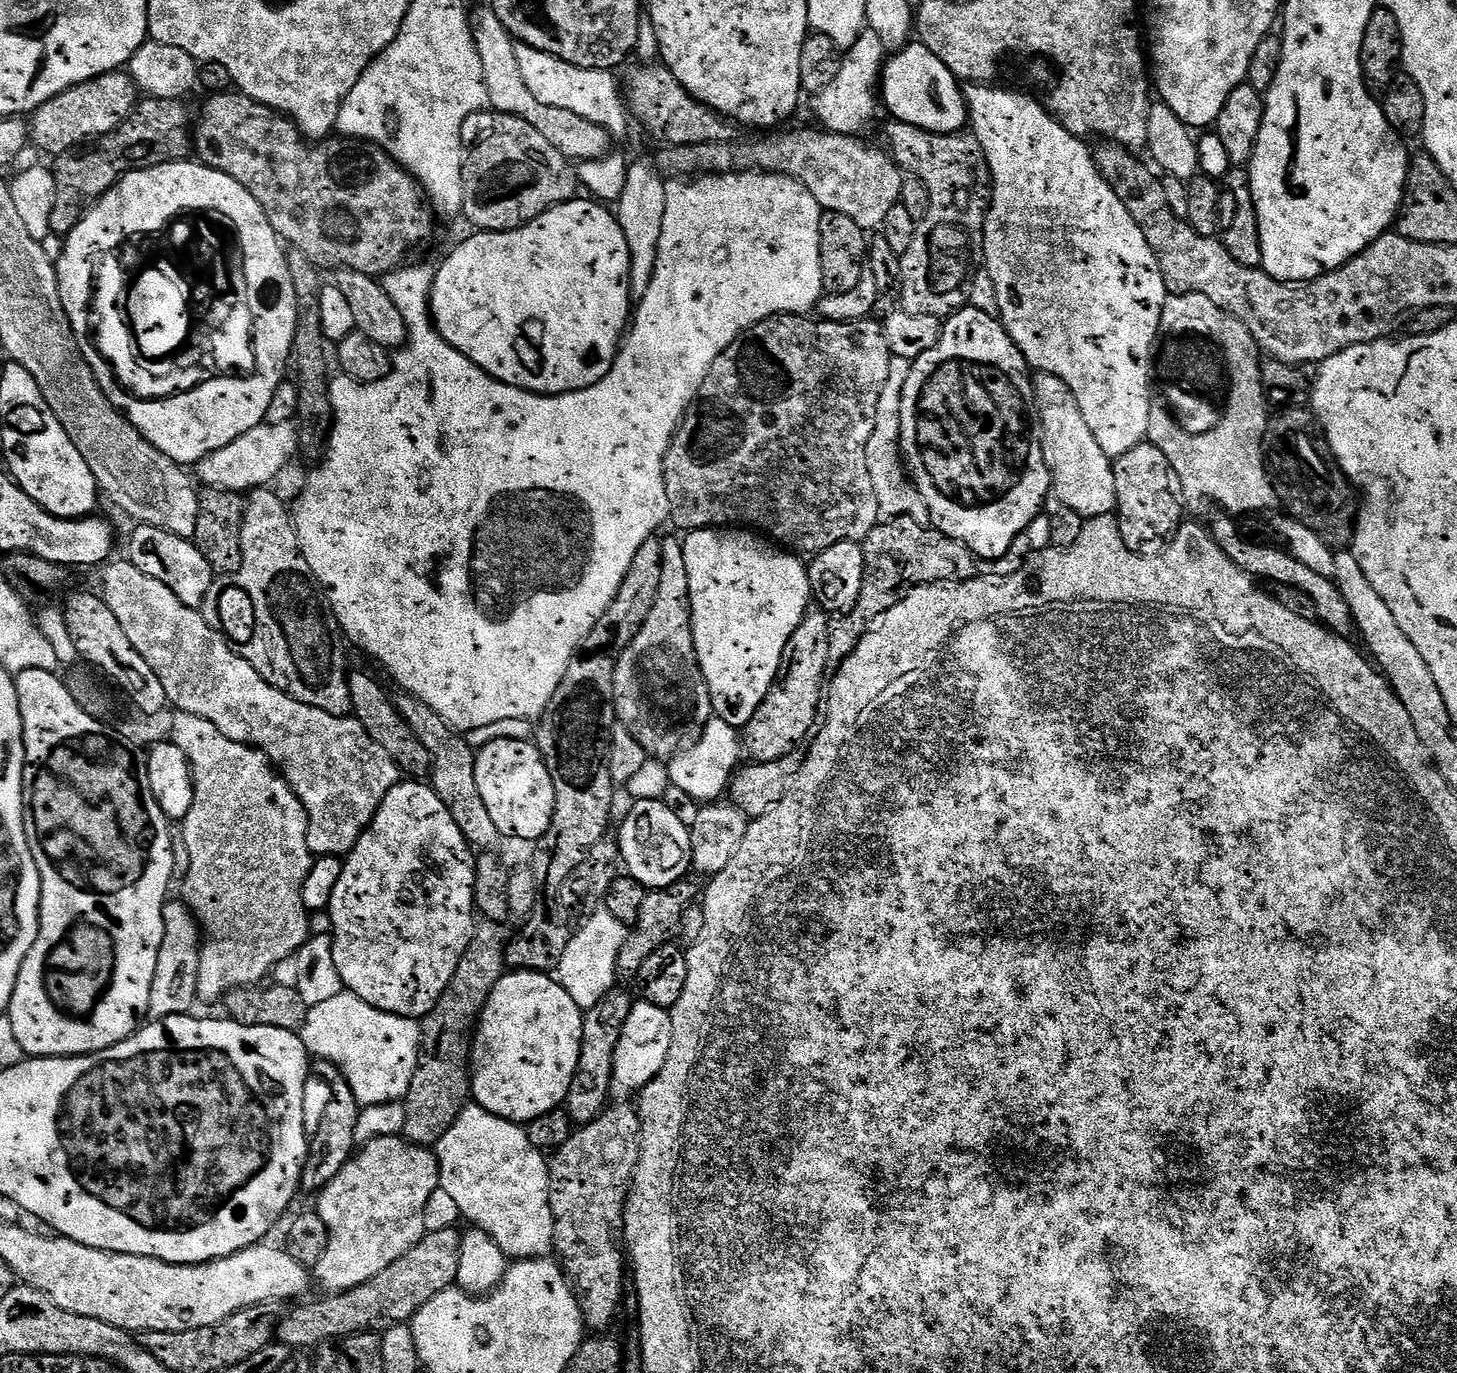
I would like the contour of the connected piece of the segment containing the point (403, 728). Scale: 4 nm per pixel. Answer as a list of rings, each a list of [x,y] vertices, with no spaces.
[[[349,671],[348,685],[350,686],[352,716],[364,727],[366,734],[370,734],[370,738],[374,738],[374,742],[378,742],[378,746],[382,746],[382,750],[386,750],[386,754],[390,754],[390,758],[394,758],[394,762],[400,767],[400,771],[405,777],[427,777],[432,770],[430,750],[426,750],[426,746],[422,746],[422,742],[418,740],[414,730],[410,730],[410,726],[402,718],[402,714],[398,714],[395,699],[391,695],[388,697],[384,693],[383,686],[378,681],[371,680],[364,672]]]

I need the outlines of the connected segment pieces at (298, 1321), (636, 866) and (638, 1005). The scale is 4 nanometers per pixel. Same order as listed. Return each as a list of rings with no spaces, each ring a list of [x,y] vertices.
[[[447,1228],[425,1234],[394,1266],[386,1266],[382,1274],[373,1280],[351,1288],[349,1292],[328,1294],[309,1308],[296,1308],[292,1313],[281,1315],[276,1325],[275,1339],[293,1350],[316,1350],[329,1342],[343,1341],[346,1336],[359,1332],[385,1333],[395,1324],[408,1324],[430,1298],[453,1287],[458,1278],[461,1233]]]
[[[638,800],[631,805],[628,817],[620,828],[618,843],[620,845],[619,859],[624,860],[627,875],[632,876],[638,883],[644,885],[645,889],[655,890],[657,888],[669,888],[671,884],[679,884],[685,879],[684,876],[690,872],[692,862],[692,834],[690,829],[681,823],[674,814],[672,805],[664,800]]]
[[[642,999],[633,1003],[626,1018],[626,1026],[622,1026],[622,1038],[618,1038],[618,1050],[614,1050],[613,1097],[632,1098],[644,1091],[644,1087],[659,1074],[662,1066],[668,1063],[673,1031],[674,1016],[669,1009],[648,1004]]]

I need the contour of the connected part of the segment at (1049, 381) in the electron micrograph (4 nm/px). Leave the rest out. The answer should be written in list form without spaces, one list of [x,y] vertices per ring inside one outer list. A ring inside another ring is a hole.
[[[1036,372],[1032,378],[1030,400],[1036,403],[1036,416],[1040,419],[1038,439],[1044,451],[1044,461],[1052,475],[1052,492],[1060,499],[1065,508],[1074,510],[1080,516],[1111,516],[1116,510],[1116,491],[1114,490],[1114,474],[1112,473],[1113,457],[1102,454],[1102,446],[1094,439],[1090,426],[1086,426],[1086,418],[1082,418],[1082,410],[1066,382],[1054,374]]]

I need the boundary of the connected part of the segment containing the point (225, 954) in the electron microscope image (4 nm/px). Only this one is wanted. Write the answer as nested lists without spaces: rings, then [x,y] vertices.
[[[173,711],[172,735],[170,740],[188,756],[193,778],[193,805],[189,813],[182,821],[182,831],[186,838],[186,850],[190,850],[190,874],[186,874],[186,882],[182,889],[183,903],[187,904],[196,923],[199,924],[202,933],[200,946],[200,965],[198,966],[198,990],[197,997],[201,1001],[216,1000],[228,995],[235,988],[251,988],[267,981],[272,974],[272,968],[278,965],[282,959],[288,956],[295,957],[296,951],[308,941],[310,929],[308,929],[308,917],[310,912],[303,904],[303,883],[310,874],[314,857],[308,845],[308,815],[302,806],[302,802],[294,794],[292,787],[284,781],[284,777],[272,767],[272,761],[264,752],[257,748],[251,748],[248,744],[234,742],[214,726],[214,722],[206,722],[206,718],[198,718],[198,714],[186,714]]]

